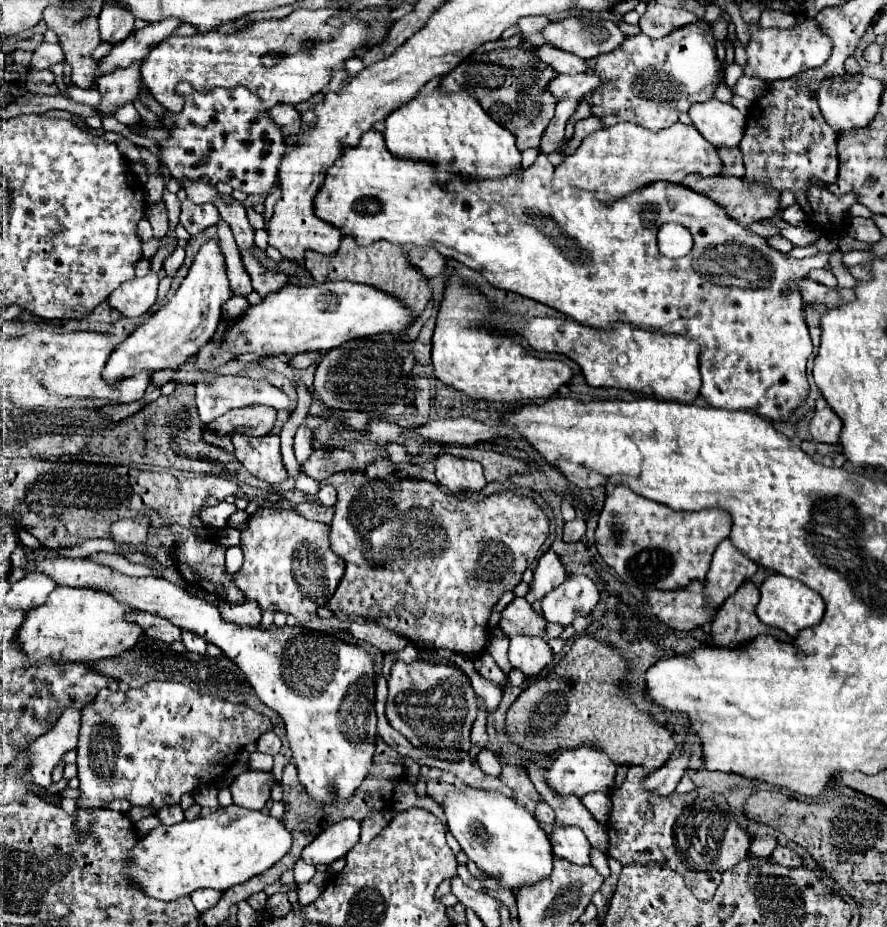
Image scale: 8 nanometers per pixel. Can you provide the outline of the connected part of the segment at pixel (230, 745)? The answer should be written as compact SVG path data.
M148 682L142 688L124 692L110 692L108 688L100 690L96 700L86 704L82 710L82 730L78 742L78 780L80 780L80 796L76 828L78 838L90 832L92 814L90 810L106 808L110 800L128 800L134 806L146 808L162 808L180 804L182 794L192 792L202 780L216 780L222 772L228 770L228 764L236 758L236 754L246 746L260 738L260 734L272 728L270 720L262 714L256 714L246 704L230 704L224 700L212 700L210 696L202 696L192 688L180 682Z

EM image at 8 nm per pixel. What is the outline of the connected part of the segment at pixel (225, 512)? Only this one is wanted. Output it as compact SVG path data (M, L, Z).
M225 501L219 502L215 506L203 507L200 517L213 529L222 529L226 527L229 517L237 511L235 504L229 504Z

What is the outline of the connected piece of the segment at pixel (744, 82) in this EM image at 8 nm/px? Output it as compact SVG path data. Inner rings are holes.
M742 76L738 80L738 84L734 86L734 94L738 96L744 96L748 100L758 100L758 96L762 96L766 92L768 84L766 80L760 80L760 78L748 78L748 76Z

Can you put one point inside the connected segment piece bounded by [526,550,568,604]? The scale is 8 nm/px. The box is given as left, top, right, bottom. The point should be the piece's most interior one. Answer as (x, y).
(549, 573)

